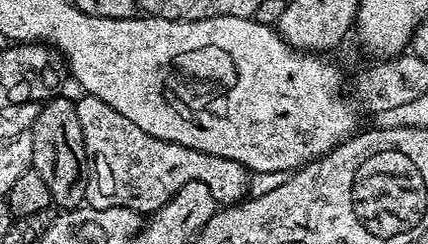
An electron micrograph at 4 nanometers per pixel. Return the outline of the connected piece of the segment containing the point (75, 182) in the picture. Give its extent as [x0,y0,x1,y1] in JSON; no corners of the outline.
[32,97,87,209]

